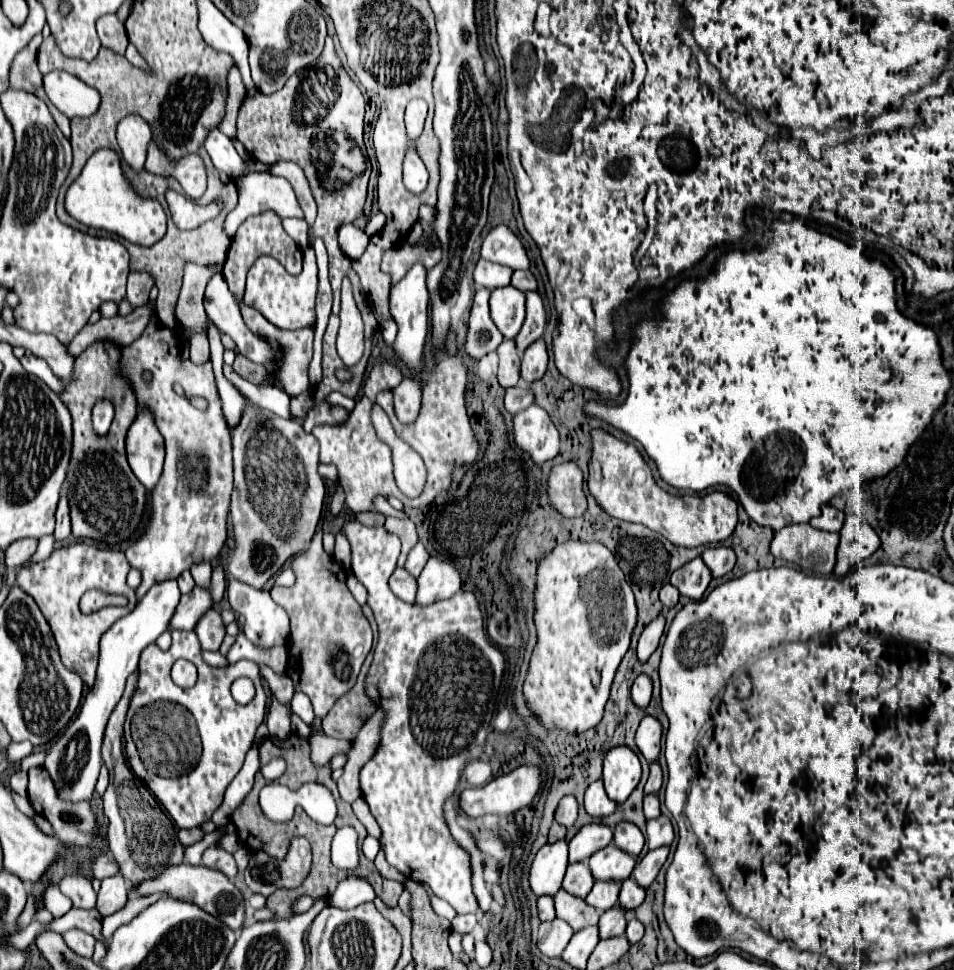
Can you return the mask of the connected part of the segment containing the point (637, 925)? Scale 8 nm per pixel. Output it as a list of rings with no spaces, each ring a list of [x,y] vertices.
[[[632,915],[632,917],[628,917],[628,925],[626,925],[626,939],[630,941],[630,943],[638,943],[640,939],[642,939],[642,935],[644,935],[644,925]]]

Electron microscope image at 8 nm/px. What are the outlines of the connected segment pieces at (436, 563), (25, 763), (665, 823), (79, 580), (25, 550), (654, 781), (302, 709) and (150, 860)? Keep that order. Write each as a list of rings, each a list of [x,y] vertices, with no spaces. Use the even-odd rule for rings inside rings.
[[[430,557],[424,571],[420,573],[418,581],[418,591],[416,591],[416,605],[430,605],[442,599],[450,599],[460,587],[460,573],[458,569],[442,561],[438,557]]]
[[[38,749],[38,751],[34,751],[32,755],[28,755],[20,761],[20,769],[28,771],[30,767],[42,767],[42,763],[44,763],[44,751]]]
[[[660,815],[660,819],[650,819],[646,823],[646,839],[650,849],[658,849],[664,845],[670,845],[674,839],[674,831],[672,831],[672,823],[668,817]]]
[[[74,543],[74,545],[64,545],[60,549],[54,549],[48,559],[22,569],[16,577],[16,583],[32,597],[36,597],[36,603],[44,613],[54,633],[54,639],[58,643],[60,659],[64,667],[78,673],[88,687],[92,687],[92,681],[96,677],[98,639],[102,637],[104,631],[108,631],[108,627],[114,625],[114,619],[118,619],[116,613],[124,615],[122,611],[130,611],[136,605],[134,589],[126,585],[128,571],[130,567],[122,551],[98,549],[94,545]],[[88,587],[100,587],[103,592],[124,595],[130,599],[130,603],[126,607],[104,607],[92,615],[84,615],[78,609],[78,601],[84,592],[88,591]]]
[[[18,539],[14,541],[4,553],[6,553],[6,567],[16,567],[24,561],[28,561],[36,551],[38,541],[36,539]]]
[[[658,763],[650,765],[650,777],[648,777],[648,783],[644,787],[644,793],[658,793],[662,787],[662,769]]]
[[[296,693],[292,699],[292,711],[304,721],[304,723],[312,723],[314,721],[314,711],[312,711],[312,703],[304,693]]]
[[[134,671],[128,681],[122,699],[114,707],[102,743],[104,765],[110,769],[110,785],[104,793],[104,813],[108,815],[108,845],[114,859],[120,863],[120,873],[128,883],[136,883],[140,879],[154,879],[168,865],[184,863],[184,845],[178,841],[176,829],[164,809],[158,805],[154,795],[146,789],[146,785],[132,773],[126,765],[122,735],[124,735],[124,719],[130,705],[130,699],[136,691],[138,671]]]

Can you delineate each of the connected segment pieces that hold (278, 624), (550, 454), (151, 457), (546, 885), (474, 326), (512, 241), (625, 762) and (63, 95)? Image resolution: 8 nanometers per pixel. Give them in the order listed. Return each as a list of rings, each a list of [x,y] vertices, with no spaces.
[[[230,577],[228,583],[226,583],[226,591],[228,591],[228,601],[230,601],[232,611],[238,617],[244,617],[244,629],[242,631],[252,643],[270,647],[270,645],[288,641],[288,615],[286,615],[284,609],[280,609],[272,601],[272,597],[266,589],[254,589],[254,587]]]
[[[530,405],[528,409],[520,411],[514,419],[514,443],[530,455],[534,465],[542,465],[558,455],[560,437],[554,423],[544,415],[542,407]]]
[[[138,411],[136,423],[128,429],[126,437],[128,463],[146,489],[154,489],[164,463],[164,439],[156,425],[152,425],[152,415],[148,411]]]
[[[556,841],[552,845],[540,847],[528,871],[528,885],[532,893],[536,897],[556,895],[566,867],[568,867],[568,843],[566,841]]]
[[[476,289],[474,293],[474,303],[468,319],[468,333],[466,333],[466,343],[464,351],[472,359],[480,359],[490,351],[496,351],[496,347],[502,343],[500,331],[496,331],[496,325],[492,323],[488,315],[488,289]]]
[[[506,225],[494,227],[484,237],[480,255],[486,261],[500,263],[500,265],[506,265],[510,269],[528,269],[530,267],[524,245],[520,243],[520,239]]]
[[[614,747],[604,757],[604,789],[618,805],[624,803],[640,781],[640,761],[628,747]]]
[[[64,71],[44,75],[44,91],[66,117],[92,117],[100,107],[100,93]]]

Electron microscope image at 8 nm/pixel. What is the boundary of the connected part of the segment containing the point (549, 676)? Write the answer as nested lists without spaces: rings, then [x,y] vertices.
[[[564,541],[540,559],[534,589],[534,625],[538,641],[532,649],[522,695],[528,709],[538,715],[540,723],[548,731],[564,729],[580,735],[600,723],[616,669],[630,647],[636,617],[638,611],[632,587],[626,583],[624,573],[606,545],[598,541]]]

